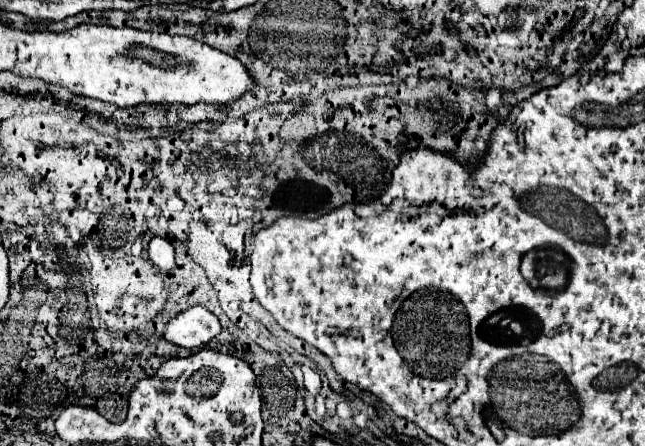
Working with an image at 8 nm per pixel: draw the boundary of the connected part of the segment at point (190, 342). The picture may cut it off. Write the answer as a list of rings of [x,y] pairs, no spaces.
[[[190,306],[168,320],[162,336],[176,346],[195,350],[206,346],[220,330],[220,322],[212,312],[204,306]]]

